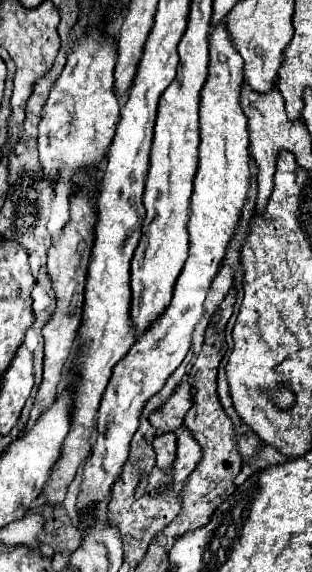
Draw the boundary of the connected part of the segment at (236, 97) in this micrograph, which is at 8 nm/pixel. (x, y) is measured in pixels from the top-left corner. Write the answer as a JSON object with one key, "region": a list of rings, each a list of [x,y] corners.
{"region":[[[218,23],[210,35],[210,65],[204,91],[200,91],[200,147],[198,147],[198,171],[194,177],[194,193],[190,201],[190,255],[176,281],[168,311],[164,311],[144,335],[136,339],[126,357],[114,367],[110,383],[104,391],[98,409],[98,437],[92,445],[90,461],[84,463],[80,493],[76,499],[78,527],[90,525],[86,515],[112,493],[112,483],[120,477],[120,471],[128,459],[132,435],[138,429],[138,417],[144,403],[164,387],[166,379],[182,363],[188,353],[194,325],[204,315],[204,299],[214,281],[220,261],[226,253],[226,245],[234,235],[240,209],[248,193],[250,179],[250,139],[248,121],[240,109],[240,85],[242,85],[242,57],[234,51],[234,43],[228,35],[226,23]]]}

